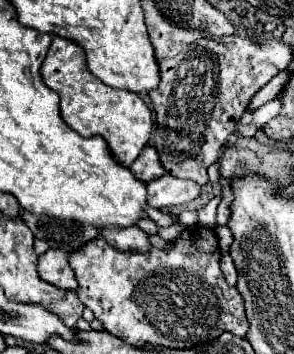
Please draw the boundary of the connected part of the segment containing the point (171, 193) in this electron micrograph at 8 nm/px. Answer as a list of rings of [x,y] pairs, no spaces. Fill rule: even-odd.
[[[162,175],[148,185],[148,205],[150,207],[176,207],[184,205],[200,195],[200,185],[186,181],[186,179],[176,179],[172,175]]]

